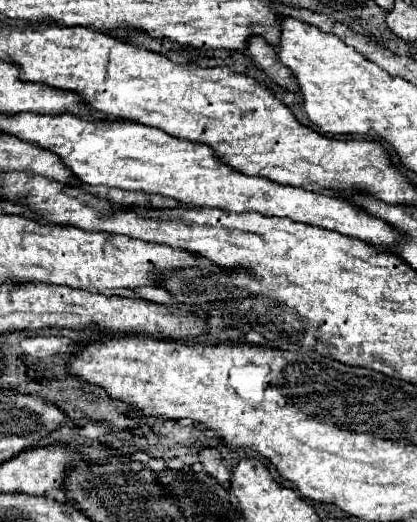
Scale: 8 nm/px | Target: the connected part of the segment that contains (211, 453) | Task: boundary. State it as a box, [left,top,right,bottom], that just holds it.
[198,447,230,487]

